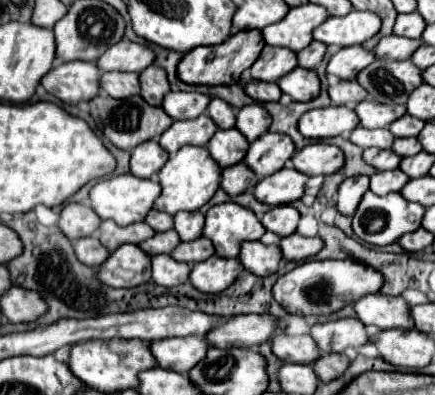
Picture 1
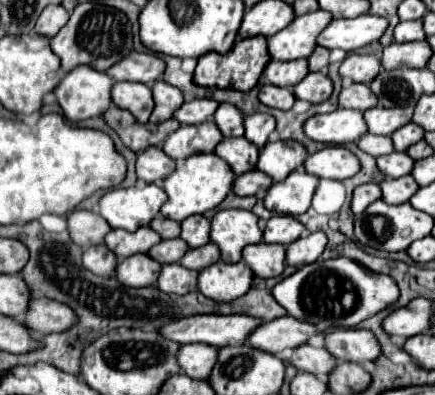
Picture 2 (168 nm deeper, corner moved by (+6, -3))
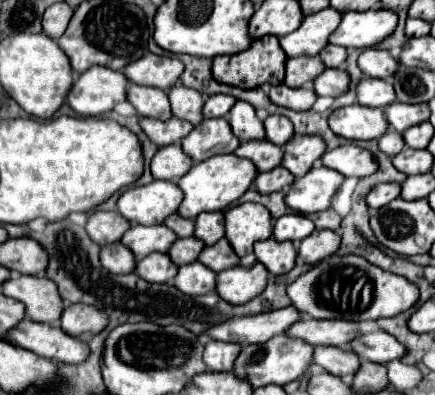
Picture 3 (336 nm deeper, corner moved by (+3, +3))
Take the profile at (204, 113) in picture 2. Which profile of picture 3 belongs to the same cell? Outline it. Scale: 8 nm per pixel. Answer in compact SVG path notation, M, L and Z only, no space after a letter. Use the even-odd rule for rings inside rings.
M226 94L210 96L208 102L204 104L204 118L222 118L232 110L234 104L236 104L236 98L232 96L226 96Z

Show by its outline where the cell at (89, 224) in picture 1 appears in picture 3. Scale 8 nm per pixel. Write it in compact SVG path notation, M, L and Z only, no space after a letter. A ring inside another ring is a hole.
M92 212L86 224L88 236L100 246L120 242L128 228L130 222L120 212Z

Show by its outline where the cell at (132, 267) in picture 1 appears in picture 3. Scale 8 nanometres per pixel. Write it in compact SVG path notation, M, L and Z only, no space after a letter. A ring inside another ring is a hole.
M152 252L150 256L138 260L136 274L144 276L148 282L172 282L174 276L178 274L178 266L170 260L168 254L162 252Z

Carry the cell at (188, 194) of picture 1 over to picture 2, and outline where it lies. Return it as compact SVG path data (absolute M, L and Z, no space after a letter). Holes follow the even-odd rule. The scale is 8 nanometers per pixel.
M193 154L181 162L177 162L175 170L163 180L163 190L167 194L167 202L161 206L161 214L165 218L181 222L191 214L203 214L221 204L221 200L231 190L235 176L229 170L227 162L217 158L217 154Z

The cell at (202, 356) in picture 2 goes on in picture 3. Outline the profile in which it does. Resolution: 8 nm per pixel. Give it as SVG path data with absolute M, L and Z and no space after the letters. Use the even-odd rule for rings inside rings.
M210 340L206 344L206 350L204 350L204 362L206 362L208 370L232 372L234 370L234 360L238 358L240 350L242 350L240 344Z

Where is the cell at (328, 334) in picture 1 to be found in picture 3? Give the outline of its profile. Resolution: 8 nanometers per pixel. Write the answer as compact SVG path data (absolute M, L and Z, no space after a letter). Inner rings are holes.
M372 332L372 334L362 334L356 338L356 342L350 344L350 348L360 356L360 360L370 360L378 364L386 364L390 360L404 358L408 350L388 332Z

